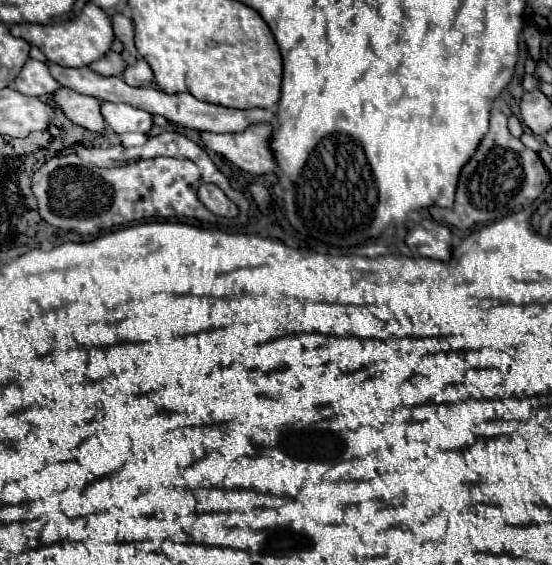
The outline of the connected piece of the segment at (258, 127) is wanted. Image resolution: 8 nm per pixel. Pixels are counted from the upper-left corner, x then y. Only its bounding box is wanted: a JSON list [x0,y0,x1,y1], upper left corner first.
[201,122,277,176]

